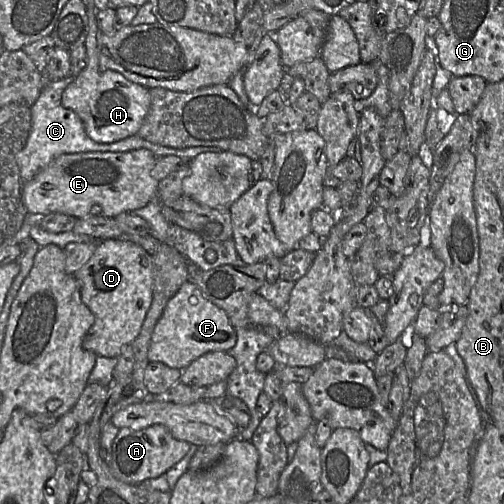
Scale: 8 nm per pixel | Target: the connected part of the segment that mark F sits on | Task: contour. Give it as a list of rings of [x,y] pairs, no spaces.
[[[187,280],[168,301],[155,325],[148,359],[150,362],[162,362],[171,368],[184,370],[205,353],[228,352],[235,346],[236,341],[236,330],[226,312],[207,299],[193,281]]]

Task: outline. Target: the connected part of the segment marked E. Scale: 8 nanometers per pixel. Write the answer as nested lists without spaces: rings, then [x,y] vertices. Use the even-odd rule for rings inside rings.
[[[148,149],[127,152],[86,152],[63,154],[52,160],[37,175],[22,186],[22,202],[29,214],[64,213],[77,219],[89,216],[115,218],[146,206],[158,195],[159,182],[151,176],[157,157]]]

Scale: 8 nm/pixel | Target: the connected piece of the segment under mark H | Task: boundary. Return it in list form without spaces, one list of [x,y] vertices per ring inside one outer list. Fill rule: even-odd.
[[[88,8],[86,11],[88,19],[88,32],[85,39],[86,66],[76,76],[74,81],[67,86],[62,94],[61,103],[63,107],[75,112],[82,120],[87,135],[97,143],[114,143],[137,135],[150,107],[149,89],[127,80],[119,72],[113,70],[101,70],[99,68],[97,32],[99,30],[95,9]]]

